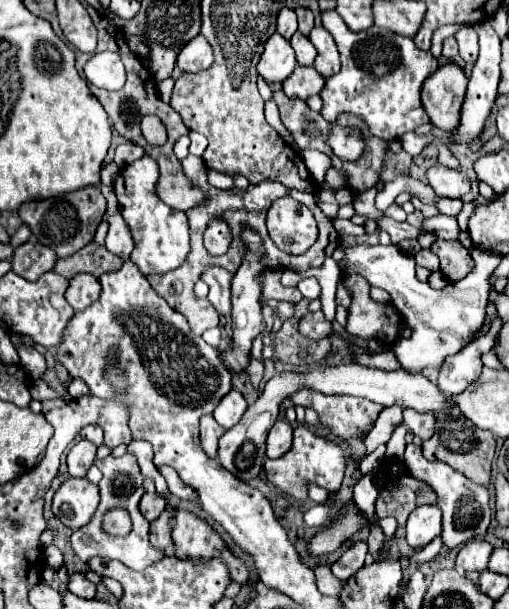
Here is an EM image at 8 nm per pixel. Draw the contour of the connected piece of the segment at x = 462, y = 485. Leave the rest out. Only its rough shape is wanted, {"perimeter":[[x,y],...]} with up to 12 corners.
{"perimeter":[[406,445],[404,465],[432,485],[442,551],[484,535],[488,489]]}

